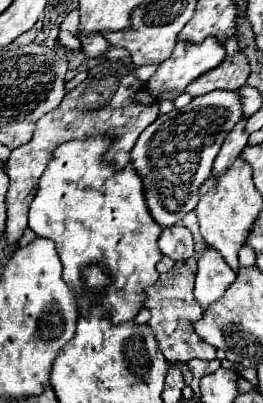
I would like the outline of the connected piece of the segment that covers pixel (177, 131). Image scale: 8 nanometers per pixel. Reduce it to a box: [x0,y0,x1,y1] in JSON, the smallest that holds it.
[130,91,244,227]

